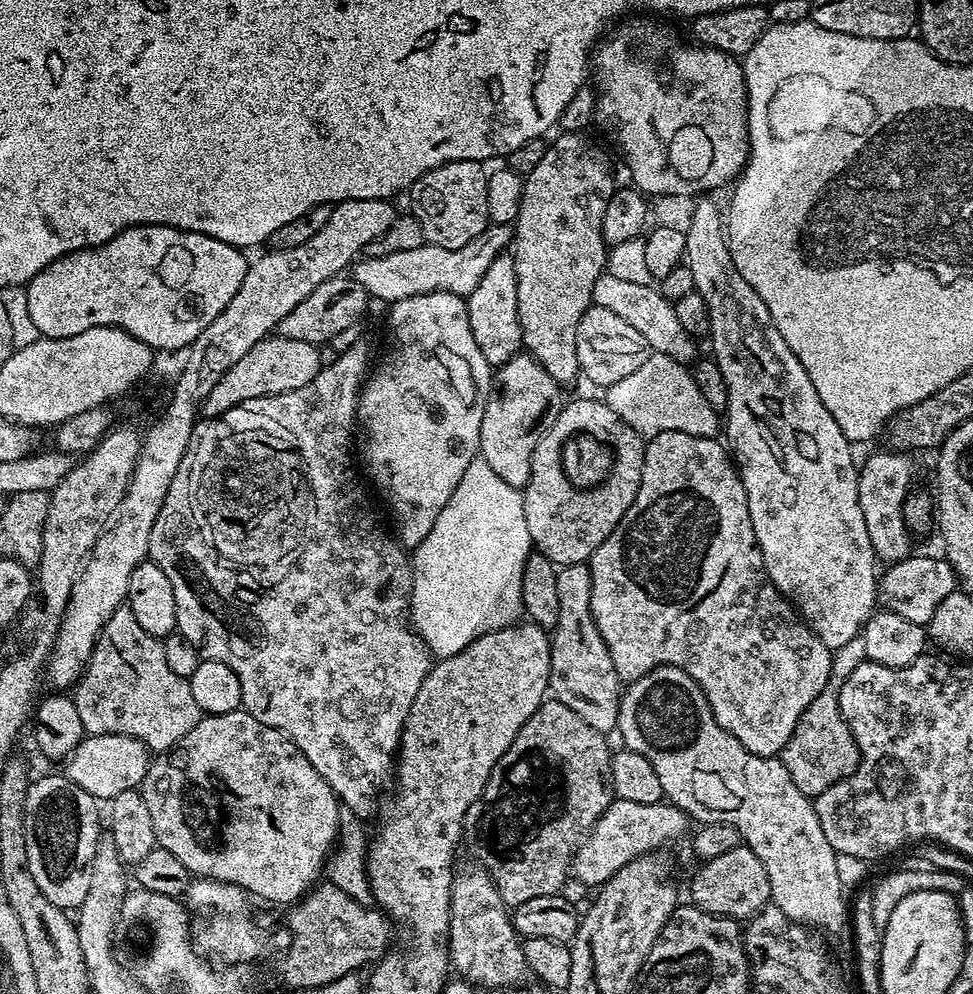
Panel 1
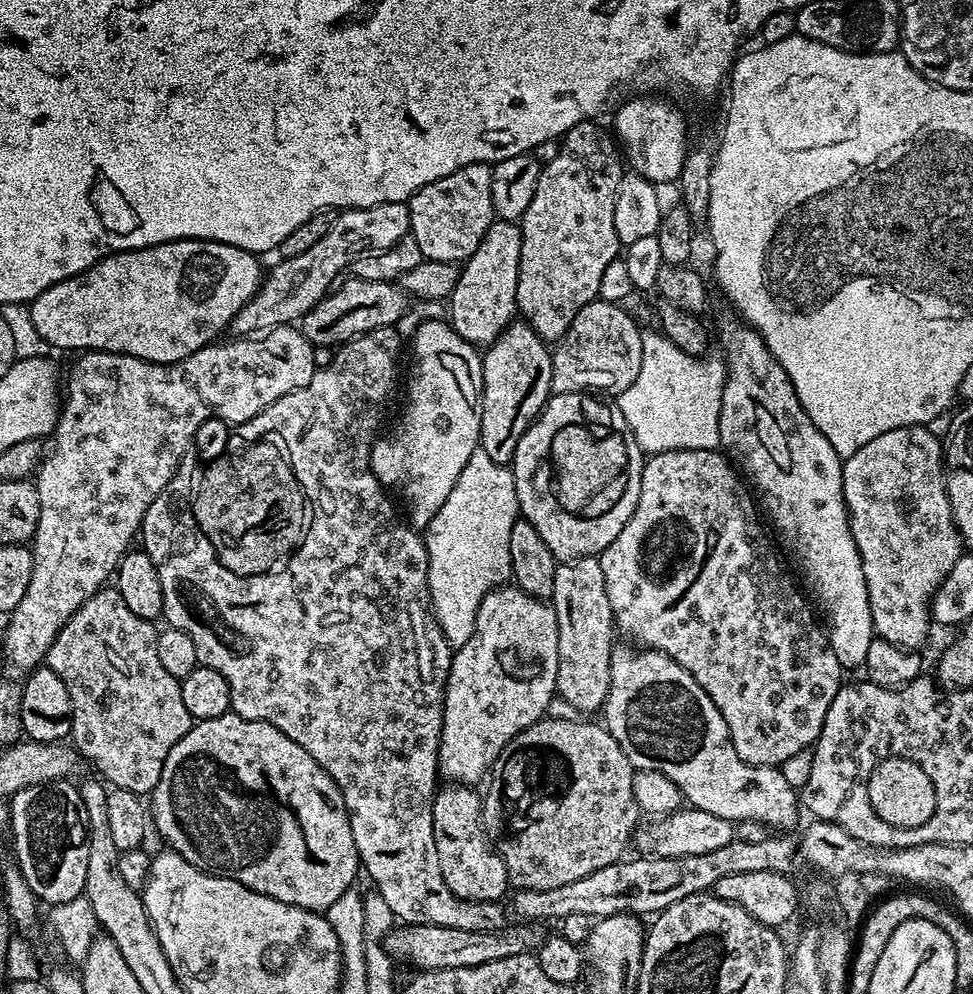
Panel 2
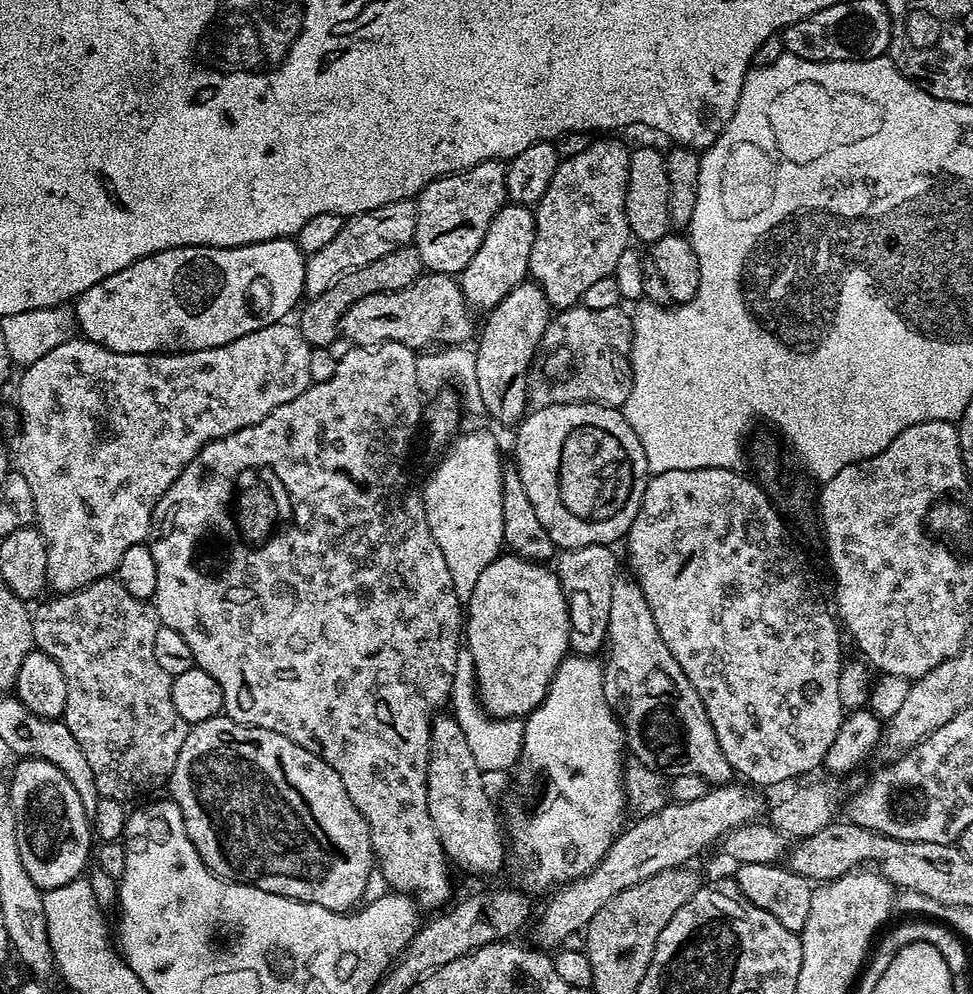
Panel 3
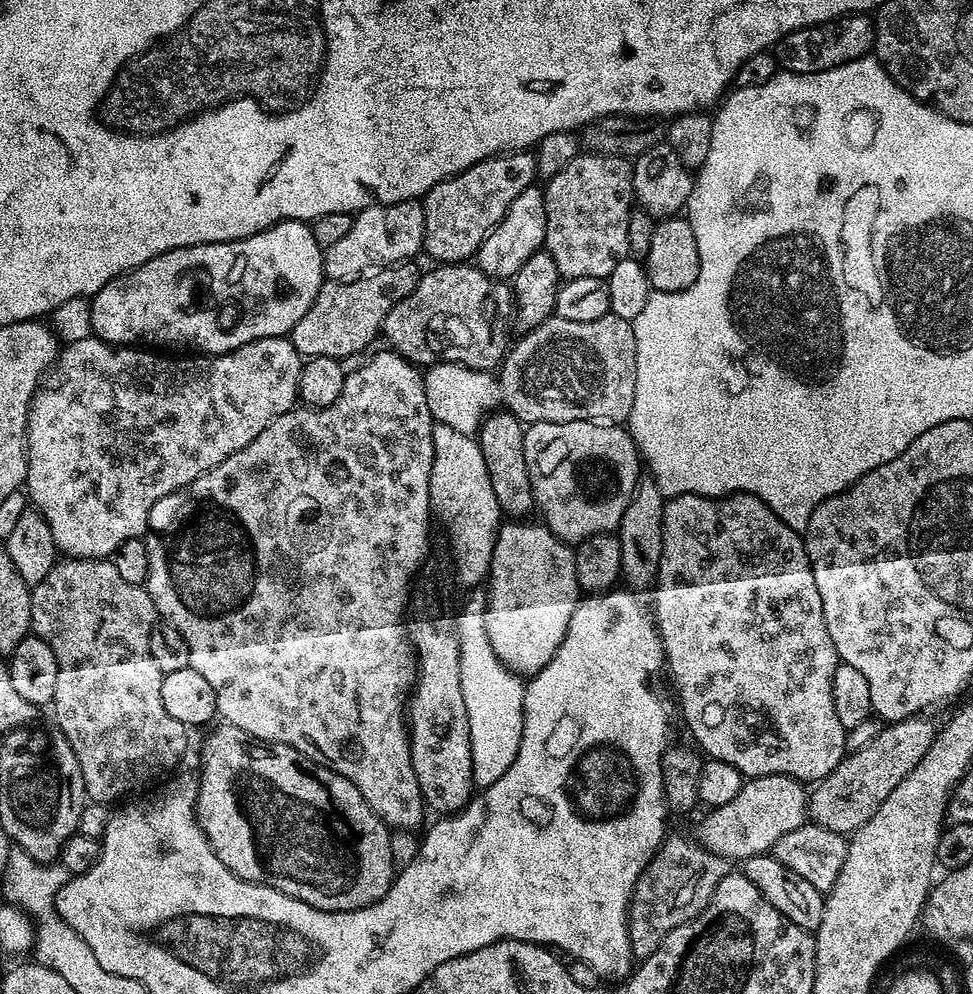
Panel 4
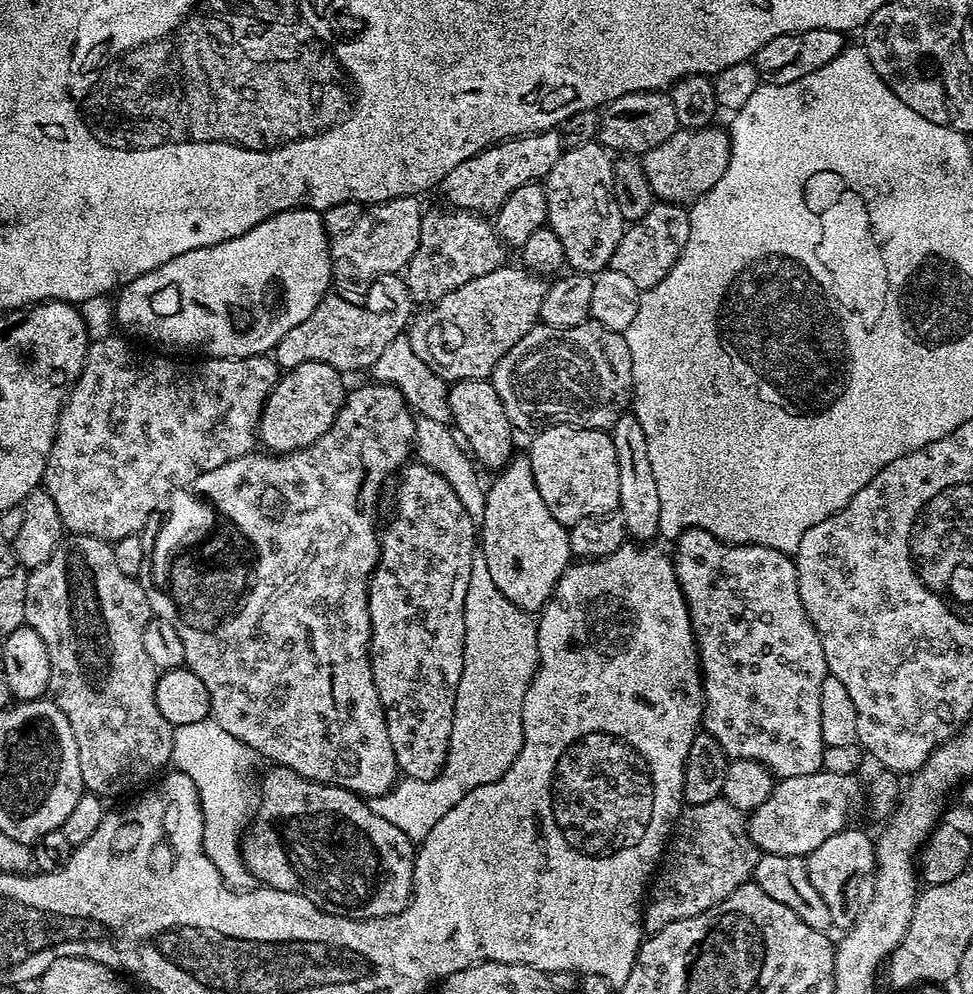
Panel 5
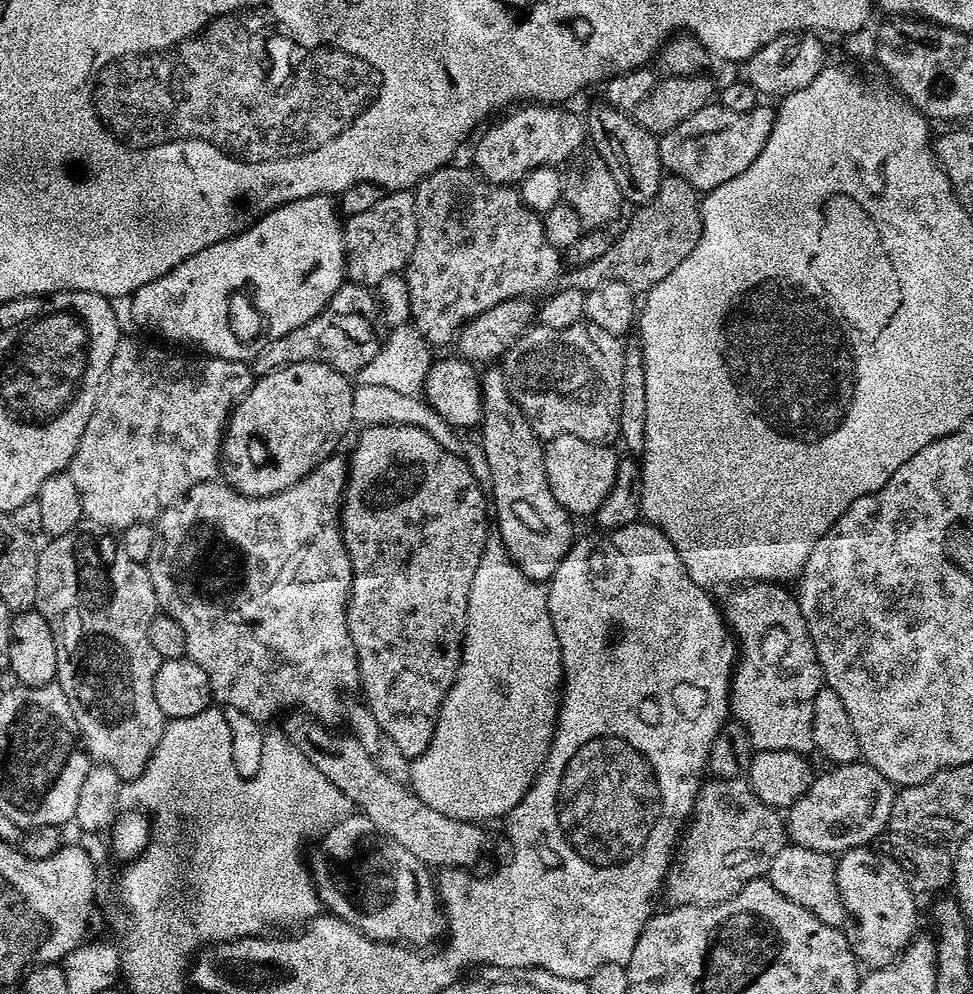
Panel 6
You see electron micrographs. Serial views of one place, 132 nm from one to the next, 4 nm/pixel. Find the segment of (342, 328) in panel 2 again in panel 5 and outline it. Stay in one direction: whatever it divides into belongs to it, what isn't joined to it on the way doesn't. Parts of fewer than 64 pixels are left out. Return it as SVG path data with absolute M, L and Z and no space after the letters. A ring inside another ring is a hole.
M505 266L496 268L482 278L450 290L442 299L413 315L407 329L406 337L410 347L434 373L447 382L457 380L487 380L498 362L524 337L531 328L535 328L542 310L542 298L548 293L549 285L543 275L537 274L523 266Z

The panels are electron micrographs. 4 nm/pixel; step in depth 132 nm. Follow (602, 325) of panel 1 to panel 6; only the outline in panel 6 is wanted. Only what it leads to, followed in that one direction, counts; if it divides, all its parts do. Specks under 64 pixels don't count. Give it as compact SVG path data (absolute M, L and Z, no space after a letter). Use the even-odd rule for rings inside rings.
M581 322L566 330L533 327L524 333L502 357L502 371L509 398L520 408L535 436L547 442L559 436L582 438L591 444L615 445L620 438L620 406L622 400L621 341L606 334L598 326Z

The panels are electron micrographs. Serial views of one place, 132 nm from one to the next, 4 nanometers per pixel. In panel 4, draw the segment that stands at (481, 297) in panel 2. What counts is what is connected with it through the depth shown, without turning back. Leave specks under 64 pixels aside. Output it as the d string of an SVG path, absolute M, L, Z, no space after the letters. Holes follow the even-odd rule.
M533 186L522 190L506 210L506 214L492 227L492 233L482 242L476 252L474 263L486 275L507 281L526 266L530 254L541 251L546 238L546 202L543 187Z

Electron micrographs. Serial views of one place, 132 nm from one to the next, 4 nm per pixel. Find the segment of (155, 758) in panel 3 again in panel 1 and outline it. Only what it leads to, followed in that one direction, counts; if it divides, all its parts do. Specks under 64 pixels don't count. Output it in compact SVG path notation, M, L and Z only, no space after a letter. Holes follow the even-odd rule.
M127 606L114 610L110 622L106 622L100 631L80 681L74 685L74 699L78 706L78 718L82 718L82 726L87 735L122 734L138 738L138 742L146 745L152 754L169 752L202 719L198 702L194 702L194 694L190 694L187 679L170 670L163 643L142 630L138 618L134 618Z

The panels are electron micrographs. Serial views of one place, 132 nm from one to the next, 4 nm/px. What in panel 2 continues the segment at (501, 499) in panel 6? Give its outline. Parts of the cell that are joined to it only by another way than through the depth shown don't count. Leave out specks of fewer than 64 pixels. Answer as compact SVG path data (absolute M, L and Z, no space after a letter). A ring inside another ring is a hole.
M501 586L493 590L493 592L488 592L486 594L486 598L482 598L482 606L478 606L478 618L476 619L476 625L474 626L474 634L470 634L470 638L466 643L462 645L462 647L455 649L452 654L452 665L450 666L450 670L448 671L448 681L446 682L446 686L444 687L444 699L442 701L444 706L444 717L442 718L442 730L440 731L440 749L438 750L438 772L441 777L445 776L445 781L455 782L458 784L466 784L469 786L479 785L479 780L483 781L485 777L489 775L492 771L492 765L496 763L496 760L502 754L502 750L507 746L507 744L514 739L519 732L522 730L526 730L532 724L537 724L540 719L545 715L544 712L548 707L552 704L552 696L557 695L556 690L556 675L558 674L558 618L556 617L556 612L552 609L551 603L545 602L543 600L539 600L538 598L534 598L530 594L526 594L520 588L515 586Z

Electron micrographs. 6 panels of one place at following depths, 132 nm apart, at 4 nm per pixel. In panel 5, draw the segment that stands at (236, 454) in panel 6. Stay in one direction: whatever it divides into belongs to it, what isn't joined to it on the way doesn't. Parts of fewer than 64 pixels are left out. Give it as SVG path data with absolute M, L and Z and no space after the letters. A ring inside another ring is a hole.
M313 360L302 362L302 366L297 368L287 369L276 381L274 390L264 403L258 429L259 443L269 453L283 454L310 446L322 438L344 405L344 380L345 377L334 366Z

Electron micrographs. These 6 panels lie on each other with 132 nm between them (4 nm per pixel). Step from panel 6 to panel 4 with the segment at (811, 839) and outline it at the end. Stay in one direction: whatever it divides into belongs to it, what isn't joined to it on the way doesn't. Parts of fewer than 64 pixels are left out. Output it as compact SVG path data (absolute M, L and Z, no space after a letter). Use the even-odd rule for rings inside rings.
M782 774L745 779L734 802L726 802L726 806L718 806L707 813L708 817L700 824L700 844L729 862L743 862L751 856L771 853L782 834L798 830L798 826L809 819L809 793L806 788L804 792L804 788L801 781Z

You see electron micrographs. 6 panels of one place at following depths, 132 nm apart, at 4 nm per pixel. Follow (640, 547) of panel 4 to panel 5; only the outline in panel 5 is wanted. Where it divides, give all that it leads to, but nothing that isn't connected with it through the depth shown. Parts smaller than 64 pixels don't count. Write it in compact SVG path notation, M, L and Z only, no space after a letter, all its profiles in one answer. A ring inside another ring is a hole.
M625 414L614 422L610 430L614 454L618 454L618 515L624 519L629 537L636 542L652 542L660 536L662 505L658 503L658 485L650 466L650 449L646 443L646 430L635 414Z

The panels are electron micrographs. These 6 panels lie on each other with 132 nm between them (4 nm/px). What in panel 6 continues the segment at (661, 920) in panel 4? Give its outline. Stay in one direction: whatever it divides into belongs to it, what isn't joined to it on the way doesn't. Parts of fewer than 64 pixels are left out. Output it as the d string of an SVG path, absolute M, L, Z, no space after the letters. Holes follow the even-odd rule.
M709 779L697 792L692 814L674 849L674 859L664 877L663 899L668 899L673 908L709 908L737 896L752 880L767 877L770 862L786 843L785 825L776 816L777 809L768 808L757 799L743 779Z

